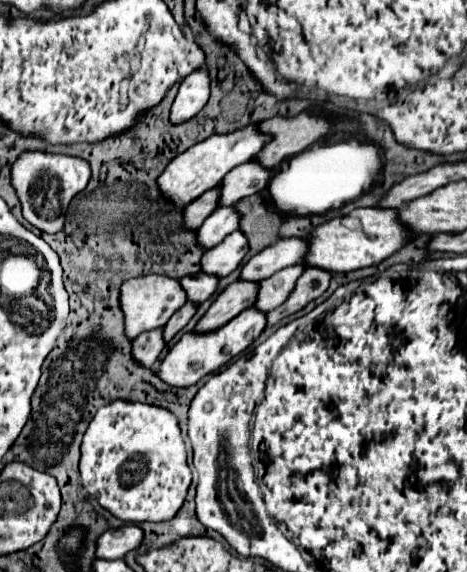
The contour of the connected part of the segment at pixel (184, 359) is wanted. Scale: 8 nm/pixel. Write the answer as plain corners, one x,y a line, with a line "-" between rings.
250,306
244,312
240,312
236,318
232,318
228,324
224,324
222,328
218,328
218,330
212,330
212,332
206,332
206,334
202,334
202,332
188,332
168,352
168,356
162,360
162,364
158,364
156,372
170,386
178,386
178,388
192,386
202,376
206,376
210,372
216,372
220,366
224,366
236,354
240,354
242,350
246,350
262,334
262,330
266,328
266,324
268,324
266,312
258,310
256,306

